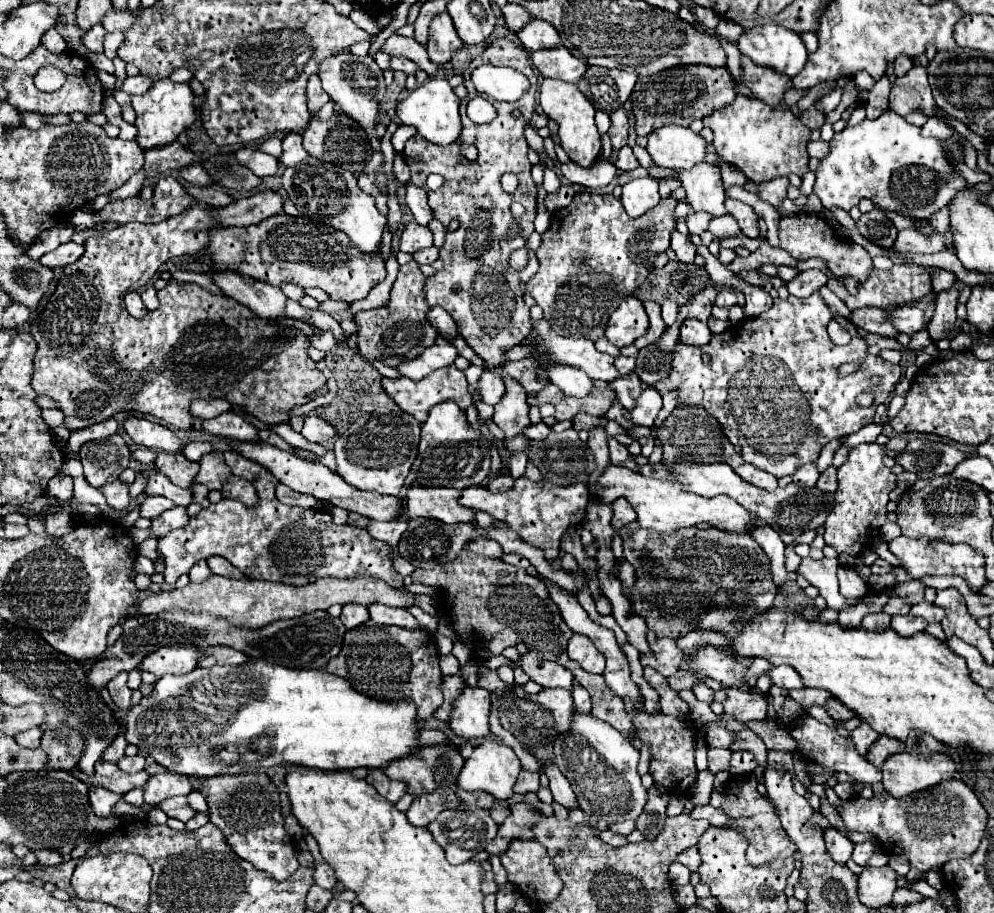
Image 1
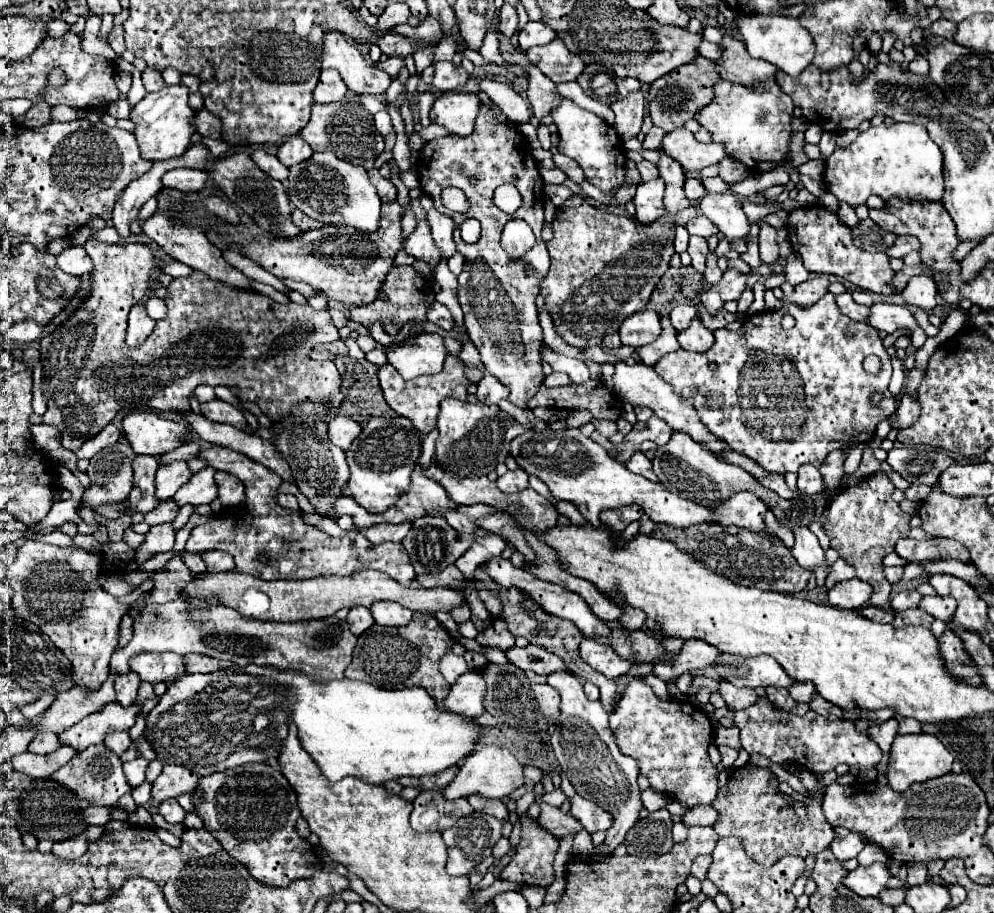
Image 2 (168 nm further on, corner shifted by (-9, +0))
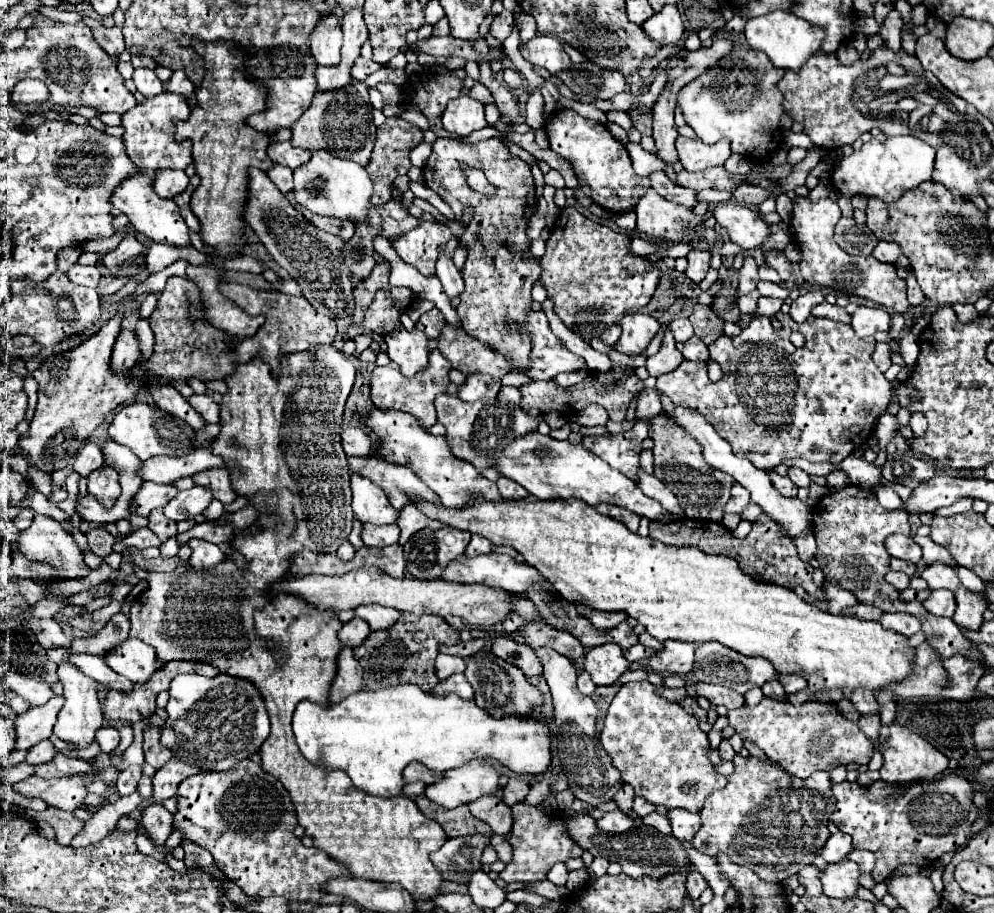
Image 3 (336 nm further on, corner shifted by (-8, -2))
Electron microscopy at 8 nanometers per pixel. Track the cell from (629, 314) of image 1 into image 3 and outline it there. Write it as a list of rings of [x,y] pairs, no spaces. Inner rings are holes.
[[[628,313],[622,317],[620,327],[622,327],[622,337],[614,345],[614,349],[634,357],[646,351],[648,343],[660,329],[660,323],[646,313]]]

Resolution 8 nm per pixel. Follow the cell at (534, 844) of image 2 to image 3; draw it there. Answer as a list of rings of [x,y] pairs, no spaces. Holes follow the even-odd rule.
[[[524,801],[516,803],[512,807],[512,813],[514,813],[514,827],[510,833],[510,845],[514,847],[514,857],[500,873],[500,877],[506,883],[546,879],[546,873],[554,863],[566,861],[570,857],[582,857],[582,847],[576,841],[572,841],[572,837],[566,837],[562,813],[558,812],[557,815],[546,813],[540,807],[528,805]]]

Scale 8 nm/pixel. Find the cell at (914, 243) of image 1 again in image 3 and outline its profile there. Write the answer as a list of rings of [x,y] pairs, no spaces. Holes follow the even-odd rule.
[[[878,241],[878,245],[872,251],[872,257],[876,257],[882,263],[894,263],[900,257],[900,247],[890,241]]]

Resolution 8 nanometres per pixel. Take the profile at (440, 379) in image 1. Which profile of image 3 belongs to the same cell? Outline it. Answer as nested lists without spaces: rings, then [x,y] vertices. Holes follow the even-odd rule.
[[[434,349],[430,353],[428,367],[422,373],[416,373],[412,379],[404,377],[400,373],[398,365],[394,365],[394,363],[390,363],[386,367],[376,367],[372,371],[372,377],[370,377],[370,399],[380,409],[394,409],[394,411],[410,413],[410,415],[414,415],[418,419],[418,423],[424,429],[430,429],[436,423],[434,397],[438,393],[444,393],[446,391],[446,385],[450,383],[450,379],[448,379],[448,371],[450,369],[452,369],[450,361],[446,361],[438,349]]]

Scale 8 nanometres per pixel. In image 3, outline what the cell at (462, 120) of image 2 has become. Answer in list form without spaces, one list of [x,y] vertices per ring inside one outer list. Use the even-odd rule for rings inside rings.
[[[460,95],[448,103],[442,115],[442,125],[456,137],[468,137],[488,125],[484,119],[484,105],[472,97]]]

